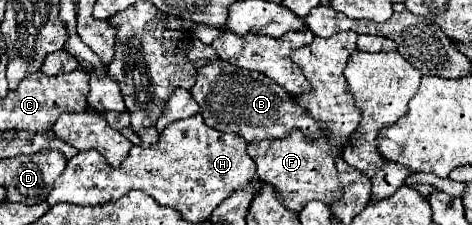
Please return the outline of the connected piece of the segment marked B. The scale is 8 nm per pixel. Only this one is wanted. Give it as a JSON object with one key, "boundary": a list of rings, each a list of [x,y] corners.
{"boundary":[[[225,60],[209,62],[197,70],[197,82],[191,88],[193,98],[201,106],[201,116],[209,128],[219,132],[235,132],[247,142],[259,142],[265,138],[285,138],[291,130],[301,130],[309,140],[321,138],[327,132],[319,122],[297,104],[279,84],[265,74],[237,68]]]}

